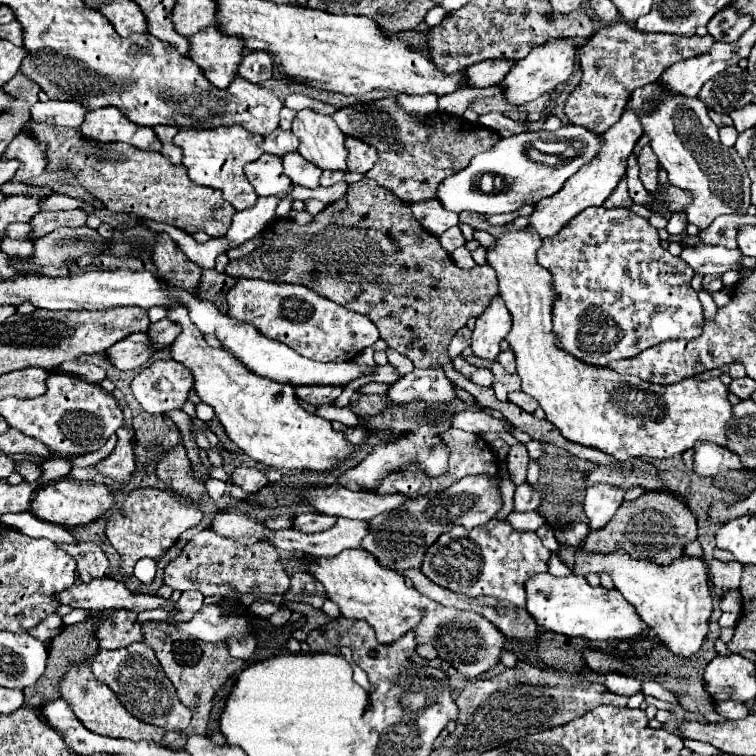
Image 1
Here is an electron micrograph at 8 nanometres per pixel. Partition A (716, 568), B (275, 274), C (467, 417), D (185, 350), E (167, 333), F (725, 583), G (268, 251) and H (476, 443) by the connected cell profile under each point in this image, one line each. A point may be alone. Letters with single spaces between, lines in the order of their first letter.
A F
B G
C
D
E
H

